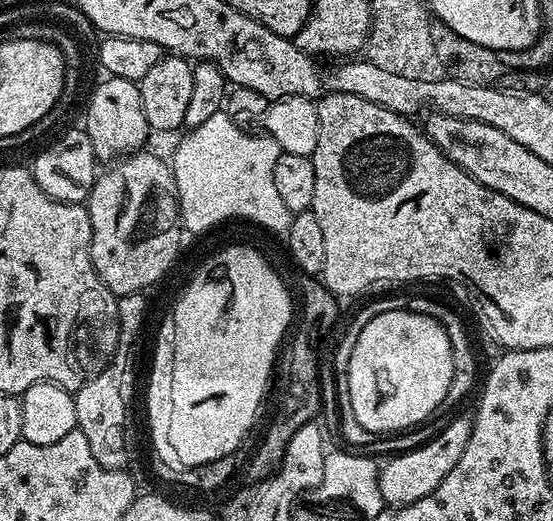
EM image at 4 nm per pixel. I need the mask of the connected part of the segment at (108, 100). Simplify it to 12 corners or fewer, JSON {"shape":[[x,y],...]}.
{"shape":[[105,77],[84,130],[99,161],[151,135],[135,81]]}

